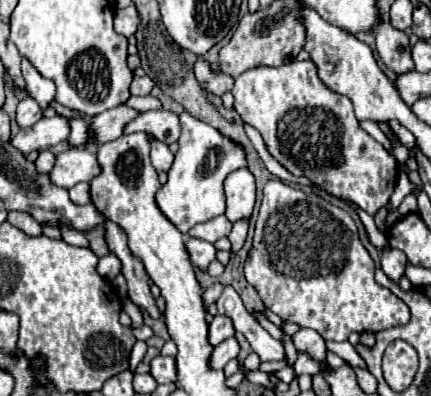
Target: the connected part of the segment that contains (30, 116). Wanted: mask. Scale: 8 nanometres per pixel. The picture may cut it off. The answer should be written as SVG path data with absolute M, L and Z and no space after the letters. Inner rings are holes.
M26 97L18 103L18 111L16 111L16 121L20 127L30 127L36 121L42 119L42 109L38 107L38 103L32 97Z

